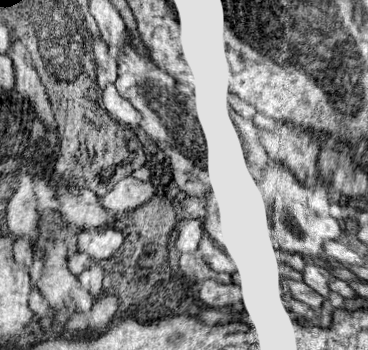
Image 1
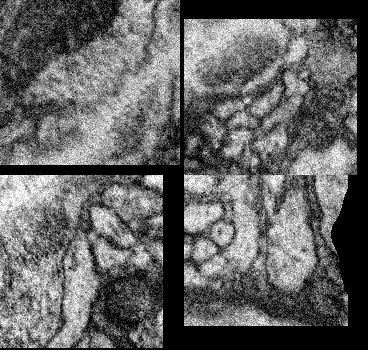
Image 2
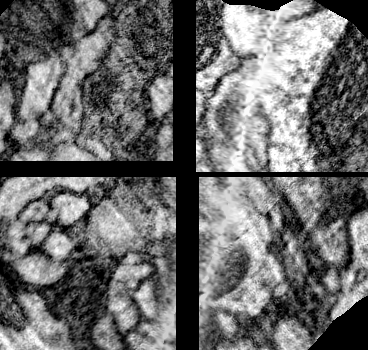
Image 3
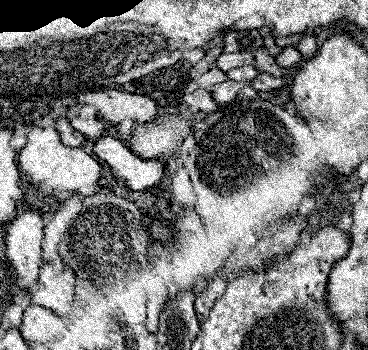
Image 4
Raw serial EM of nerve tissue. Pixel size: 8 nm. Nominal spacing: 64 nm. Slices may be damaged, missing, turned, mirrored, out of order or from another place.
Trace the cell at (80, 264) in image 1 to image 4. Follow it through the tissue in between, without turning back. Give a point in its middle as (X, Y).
(70, 136)

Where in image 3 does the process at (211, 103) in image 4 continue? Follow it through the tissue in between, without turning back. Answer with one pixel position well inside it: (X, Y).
(132, 276)

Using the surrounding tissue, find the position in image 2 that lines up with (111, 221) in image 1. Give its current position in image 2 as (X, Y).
(190, 203)

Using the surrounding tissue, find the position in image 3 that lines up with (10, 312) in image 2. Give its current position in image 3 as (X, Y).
(129, 106)

